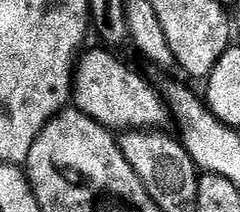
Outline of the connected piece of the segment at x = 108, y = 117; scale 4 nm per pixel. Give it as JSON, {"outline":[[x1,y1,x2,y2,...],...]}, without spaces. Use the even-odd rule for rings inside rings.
{"outline":[[104,47,95,48,92,50,89,48,87,51,81,52,76,63,76,72,72,79,72,96,70,98,75,109,82,111,82,115,94,119,102,128,109,131,163,130,165,128,164,124,169,124,170,114,161,94,160,97,156,94,151,83,142,74,135,73,134,70,128,69,126,62,119,61,115,52]]}

